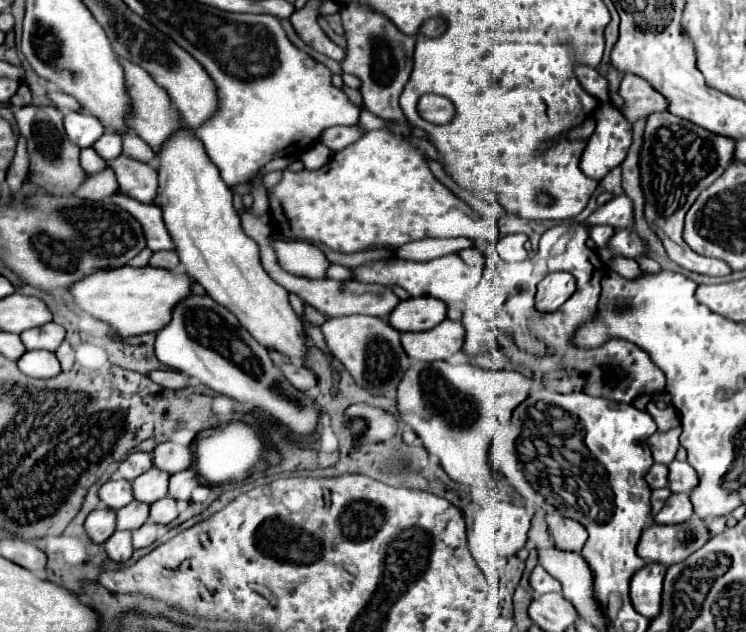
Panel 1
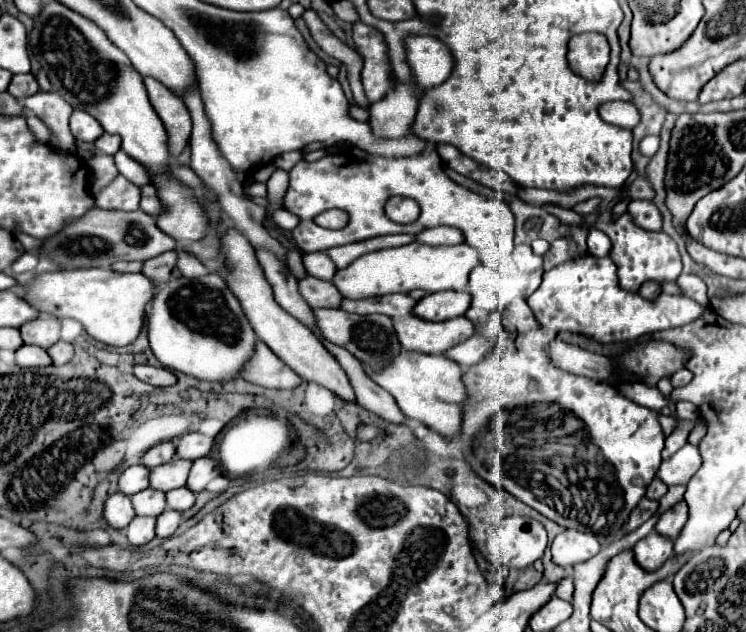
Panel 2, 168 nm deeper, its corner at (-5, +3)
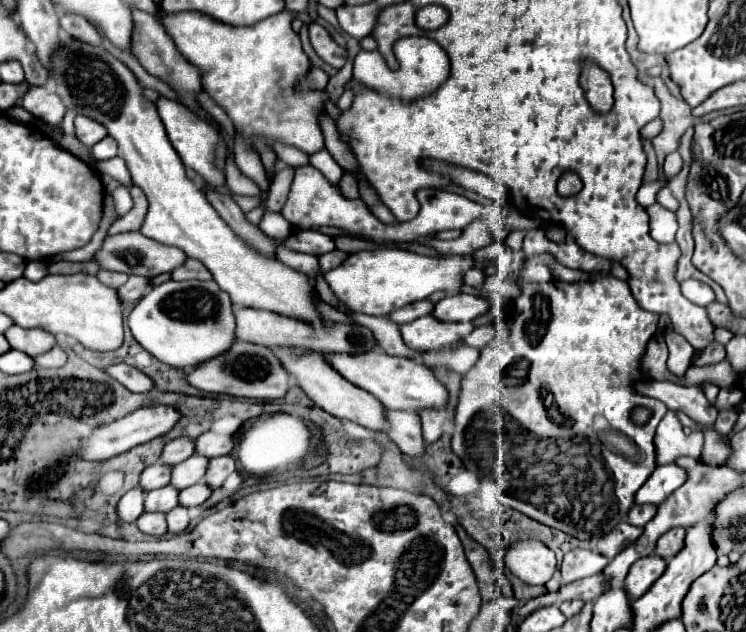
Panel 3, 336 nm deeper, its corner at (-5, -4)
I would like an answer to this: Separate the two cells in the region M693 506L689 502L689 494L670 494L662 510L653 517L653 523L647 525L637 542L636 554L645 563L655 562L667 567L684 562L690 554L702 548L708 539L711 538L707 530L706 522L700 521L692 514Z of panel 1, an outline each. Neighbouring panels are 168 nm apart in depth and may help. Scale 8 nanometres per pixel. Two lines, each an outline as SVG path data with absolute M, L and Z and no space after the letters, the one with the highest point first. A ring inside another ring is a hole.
M673 493L670 494L662 510L654 515L653 524L663 526L680 525L681 521L687 521L691 517L692 511L693 506L689 502L689 494Z
M692 514L687 521L681 521L680 525L647 525L641 531L636 554L645 563L655 562L670 567L684 562L710 538L706 522Z

